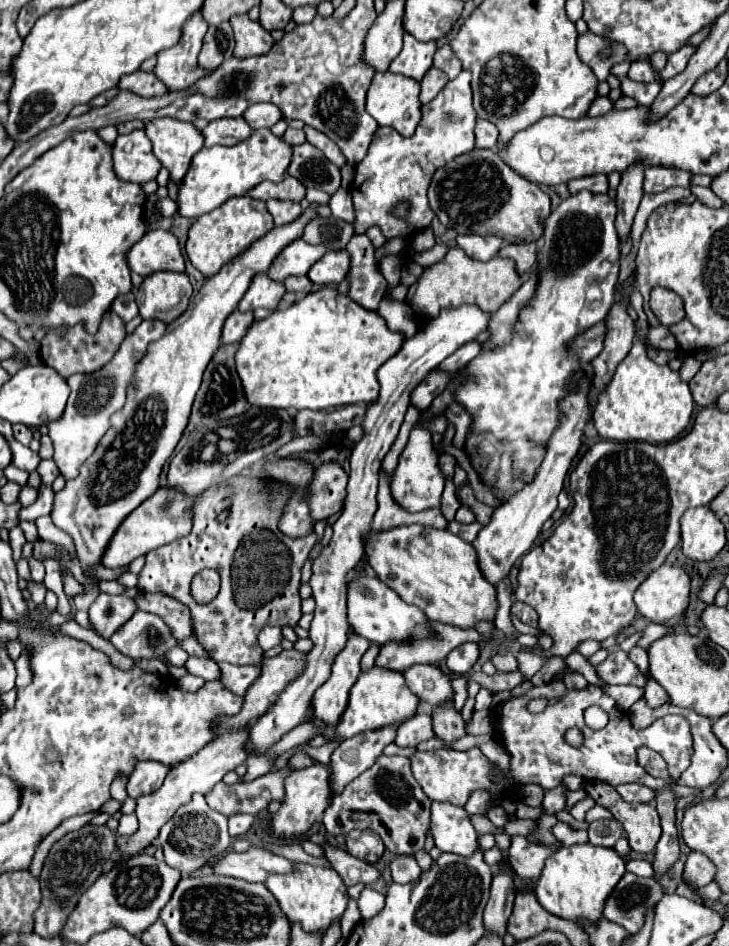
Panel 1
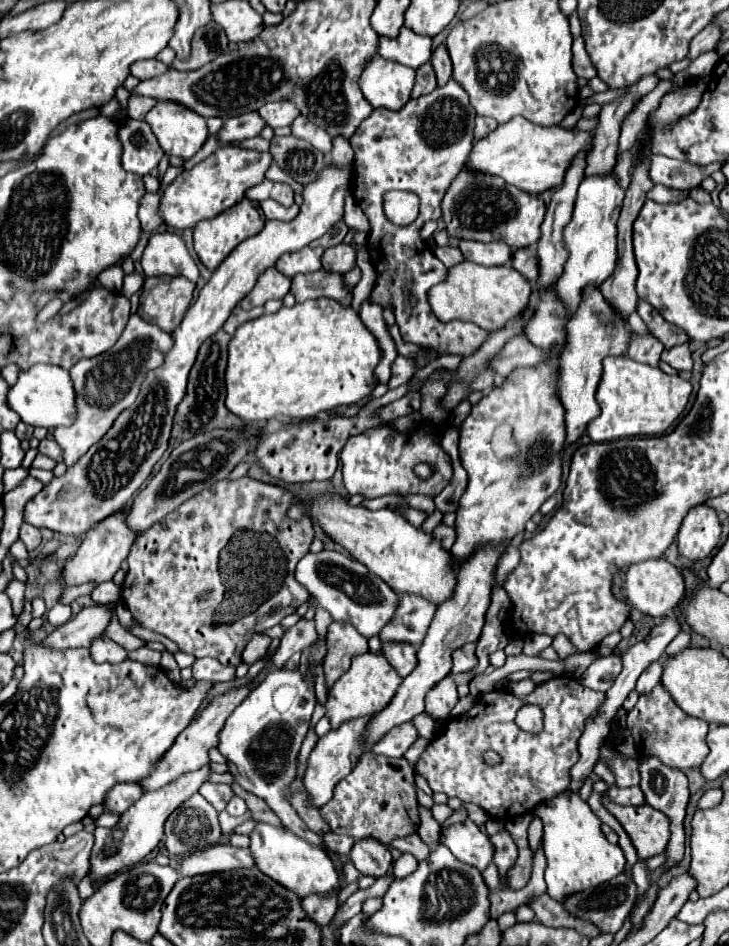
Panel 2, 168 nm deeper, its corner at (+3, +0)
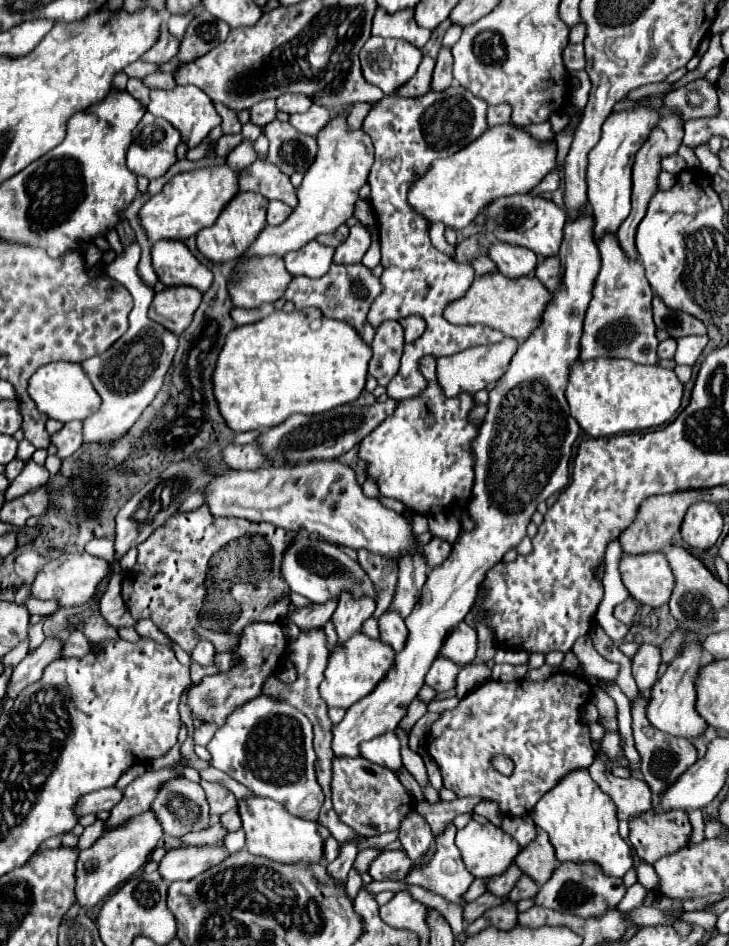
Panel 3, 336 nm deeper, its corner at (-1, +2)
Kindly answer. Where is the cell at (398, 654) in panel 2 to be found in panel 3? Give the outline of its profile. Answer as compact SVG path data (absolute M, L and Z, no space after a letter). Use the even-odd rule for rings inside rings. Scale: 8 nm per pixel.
M383 613L379 617L379 633L381 633L381 641L391 645L395 653L399 653L405 647L409 637L407 627L397 613Z

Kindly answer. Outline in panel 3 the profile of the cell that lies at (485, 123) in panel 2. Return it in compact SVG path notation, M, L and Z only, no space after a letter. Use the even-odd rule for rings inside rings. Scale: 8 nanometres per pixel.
M491 105L487 109L487 123L489 123L489 127L505 123L505 121L509 121L509 105Z

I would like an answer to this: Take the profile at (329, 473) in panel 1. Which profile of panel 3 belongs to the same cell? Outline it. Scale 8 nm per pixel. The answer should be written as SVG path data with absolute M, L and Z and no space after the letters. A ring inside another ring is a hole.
M207 505L195 511L177 513L161 529L157 529L147 541L137 545L137 563L123 579L123 601L129 607L133 619L151 619L163 633L167 633L185 653L191 653L199 639L211 641L217 653L233 653L241 633L247 625L257 621L281 621L289 613L291 591L281 575L281 563L285 549L299 537L297 531L281 529L269 523L251 523L237 517L215 517ZM209 581L237 581L227 591L209 589Z

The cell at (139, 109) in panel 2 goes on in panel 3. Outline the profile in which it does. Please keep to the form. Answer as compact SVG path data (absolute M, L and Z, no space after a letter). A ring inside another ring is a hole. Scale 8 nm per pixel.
M151 73L143 79L143 83L149 89L173 89L175 87L175 81L173 81L171 73Z

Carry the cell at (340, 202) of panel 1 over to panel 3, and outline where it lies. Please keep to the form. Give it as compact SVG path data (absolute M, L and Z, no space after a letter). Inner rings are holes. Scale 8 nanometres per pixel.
M372 241L369 249L365 253L362 263L369 269L373 269L380 264L381 251L379 241Z

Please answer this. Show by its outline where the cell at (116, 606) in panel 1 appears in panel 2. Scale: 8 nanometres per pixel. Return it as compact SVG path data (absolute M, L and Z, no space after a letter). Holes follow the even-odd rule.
M105 605L81 609L75 615L75 619L57 627L51 635L47 635L43 639L41 645L49 647L49 649L55 649L55 651L89 647L95 637L103 635L109 619L111 619L111 613Z

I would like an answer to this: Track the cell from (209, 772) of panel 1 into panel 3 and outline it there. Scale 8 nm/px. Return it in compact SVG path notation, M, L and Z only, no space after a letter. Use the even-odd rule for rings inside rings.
M149 809L141 815L129 817L125 825L105 831L89 849L79 853L77 861L77 903L83 907L93 907L97 901L107 897L113 889L123 885L139 867L143 867L163 837L161 821L155 811Z

